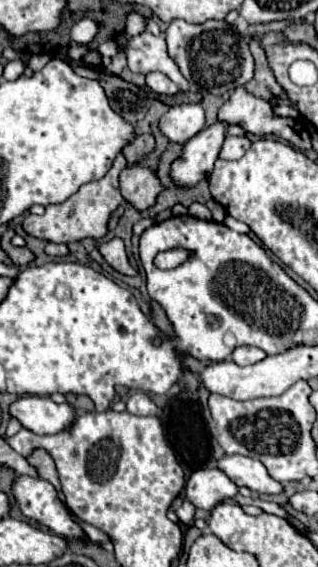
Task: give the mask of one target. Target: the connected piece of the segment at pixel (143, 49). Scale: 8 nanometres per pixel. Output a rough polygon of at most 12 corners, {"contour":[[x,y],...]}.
{"contour":[[133,36],[123,46],[131,72],[161,72],[189,88],[163,36]]}

